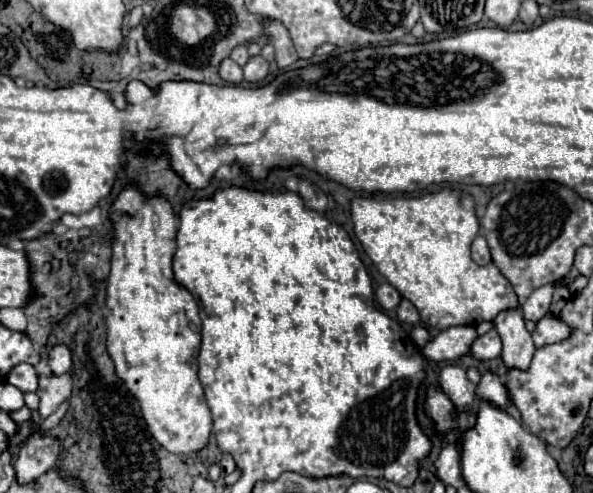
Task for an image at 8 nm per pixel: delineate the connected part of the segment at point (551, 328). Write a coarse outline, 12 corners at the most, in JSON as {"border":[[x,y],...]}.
{"border":[[543,317],[533,331],[535,347],[569,337],[557,317]]}

